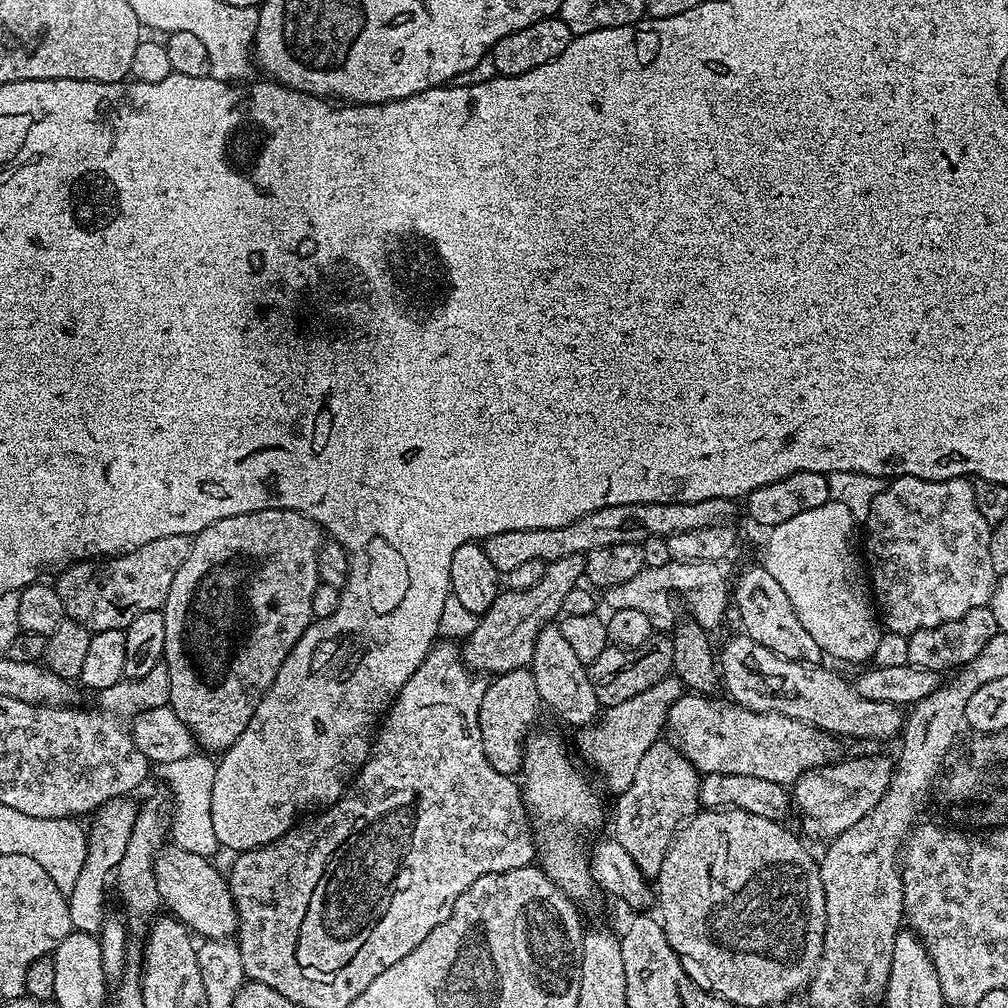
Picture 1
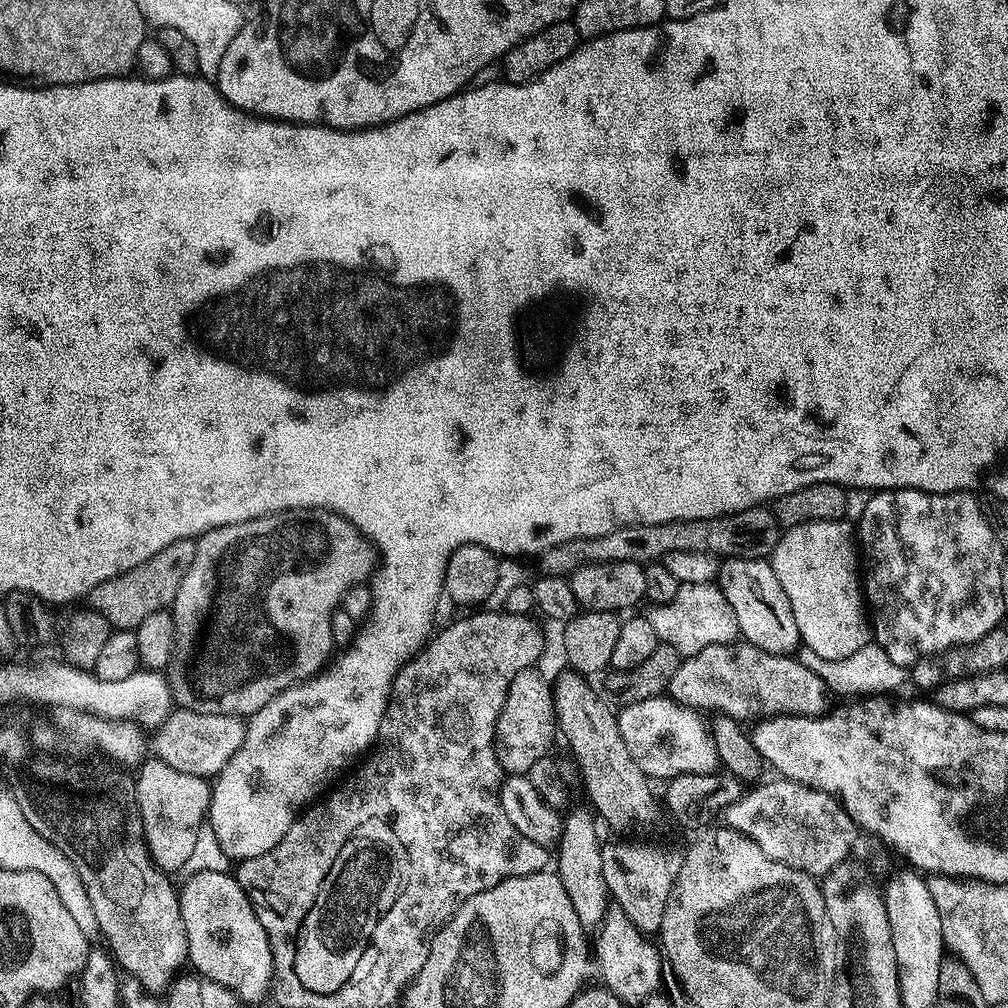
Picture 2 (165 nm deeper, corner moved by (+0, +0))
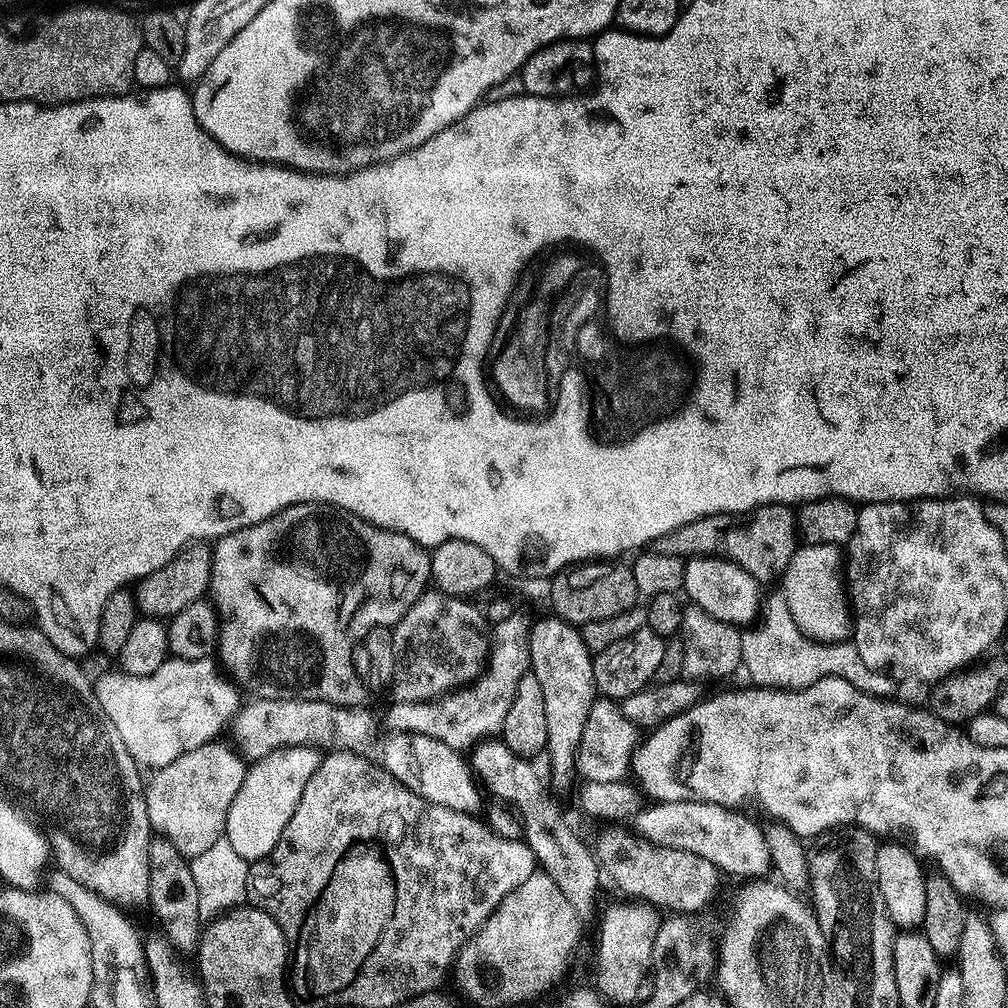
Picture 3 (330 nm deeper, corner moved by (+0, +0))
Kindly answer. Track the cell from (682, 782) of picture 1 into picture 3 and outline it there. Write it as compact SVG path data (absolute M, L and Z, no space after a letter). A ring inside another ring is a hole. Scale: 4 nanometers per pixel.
M624 902L628 904L612 904L604 912L604 921L600 924L600 949L596 952L596 981L594 981L595 987L599 990L600 994L604 996L605 999L620 1004L628 1004L636 995L640 992L640 987L645 987L646 977L649 975L650 969L652 967L652 955L654 954L654 938L658 934L660 929L660 922L662 919L661 913L657 911L655 907L651 904L646 904L643 902Z

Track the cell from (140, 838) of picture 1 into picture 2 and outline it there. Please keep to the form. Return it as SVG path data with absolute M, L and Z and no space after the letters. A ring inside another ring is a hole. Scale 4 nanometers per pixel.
M148 759L139 765L135 773L144 841L148 844L148 853L159 868L164 864L177 864L183 869L186 858L190 858L190 853L194 850L196 833L205 823L212 807L212 784L203 776L182 774L182 770L166 766L166 762Z

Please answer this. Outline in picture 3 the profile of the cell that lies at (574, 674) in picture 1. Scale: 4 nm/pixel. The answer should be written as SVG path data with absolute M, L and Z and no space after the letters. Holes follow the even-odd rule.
M616 822L604 826L594 843L594 855L603 871L625 892L625 897L636 902L651 904L672 914L696 914L716 894L722 873L706 858L678 850L674 846L655 844L640 832Z

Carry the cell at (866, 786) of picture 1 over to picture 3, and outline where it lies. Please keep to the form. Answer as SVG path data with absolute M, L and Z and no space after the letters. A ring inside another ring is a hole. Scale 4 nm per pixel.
M693 800L678 802L656 802L635 813L634 826L641 835L655 844L674 846L678 850L690 850L698 858L706 858L721 873L740 878L760 878L772 863L770 850L766 846L763 827L757 825L740 810L727 804L707 804Z

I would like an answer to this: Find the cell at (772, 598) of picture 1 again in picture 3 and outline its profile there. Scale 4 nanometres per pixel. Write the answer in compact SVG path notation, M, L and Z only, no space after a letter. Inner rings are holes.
M694 556L684 566L683 595L685 597L688 595L692 599L689 601L695 607L706 610L706 614L710 614L727 624L748 626L761 615L762 596L760 600L760 588L762 588L761 581L755 580L750 574L746 574L746 570L742 570L738 565L731 564L729 560L719 560L717 556Z

